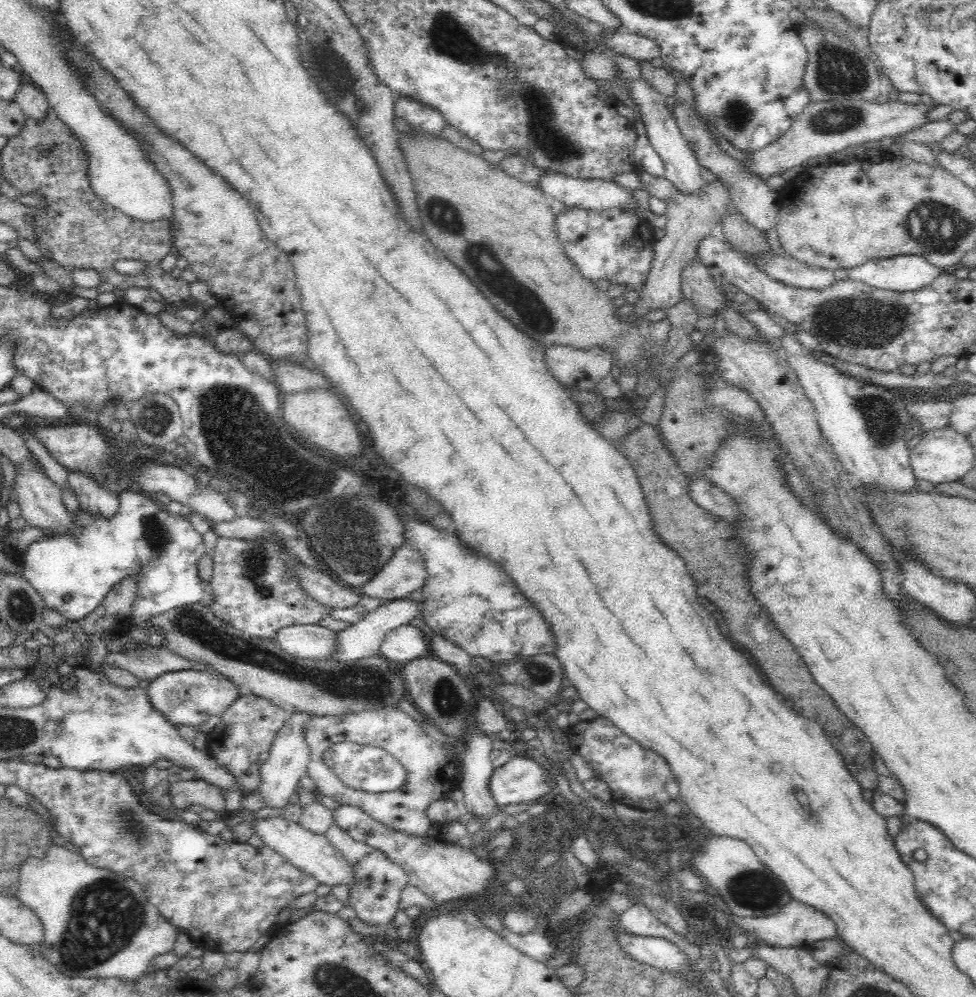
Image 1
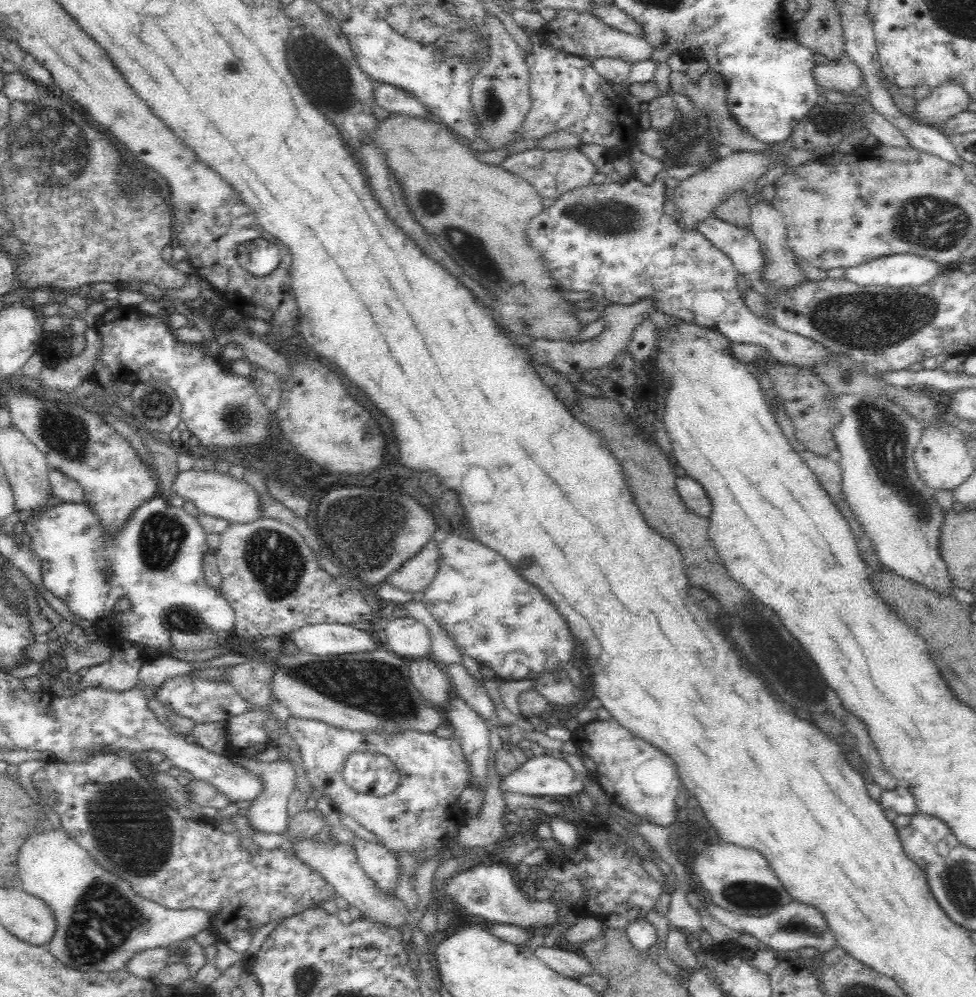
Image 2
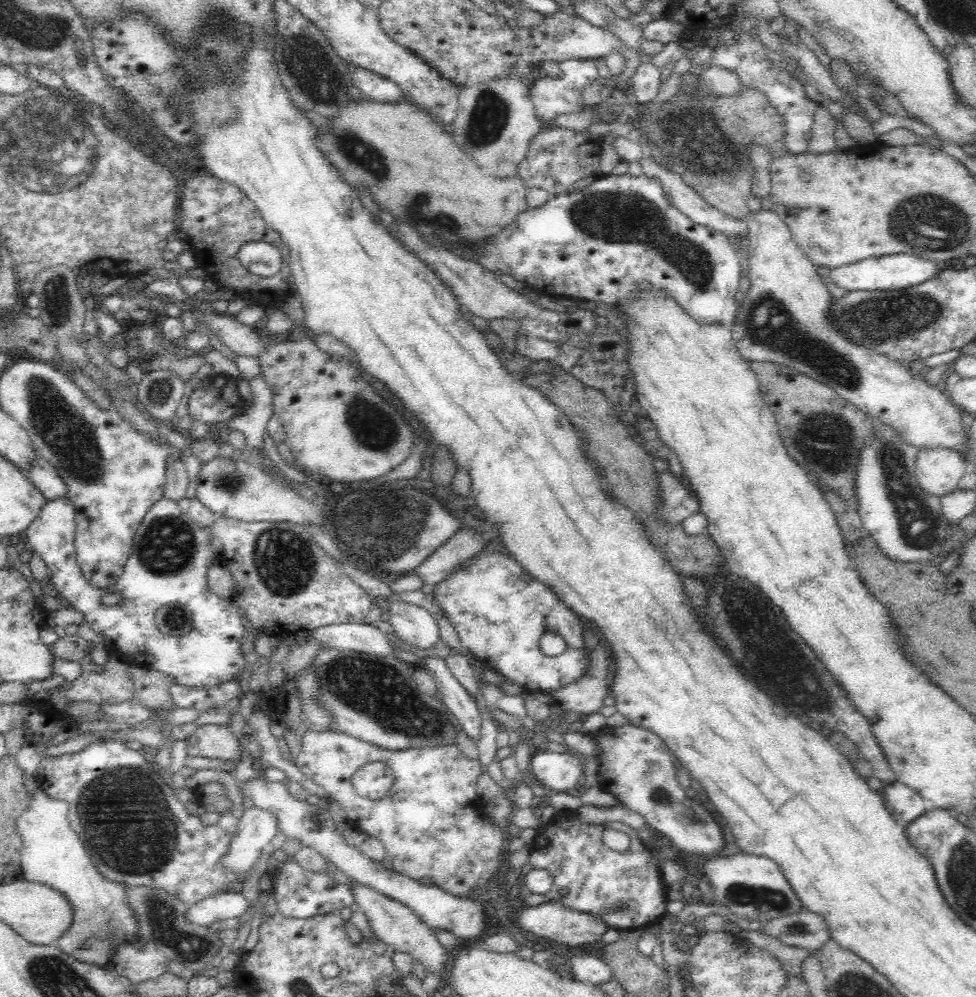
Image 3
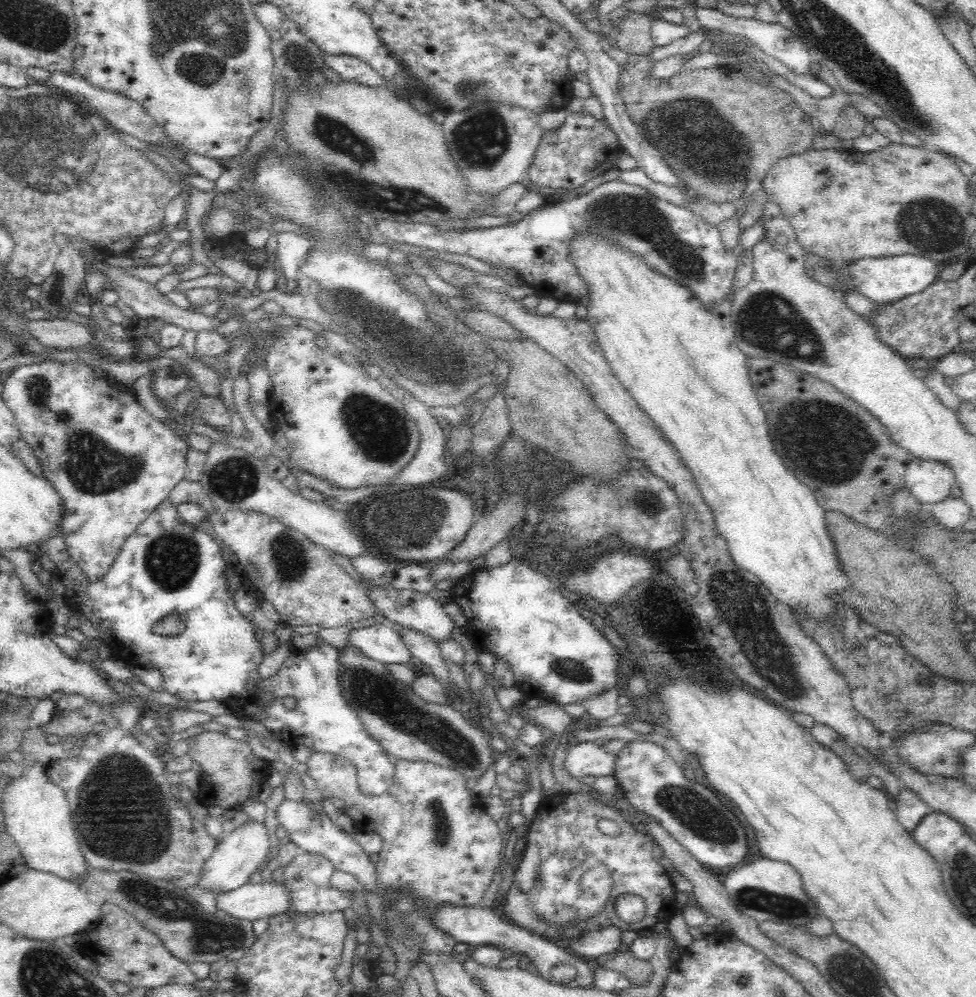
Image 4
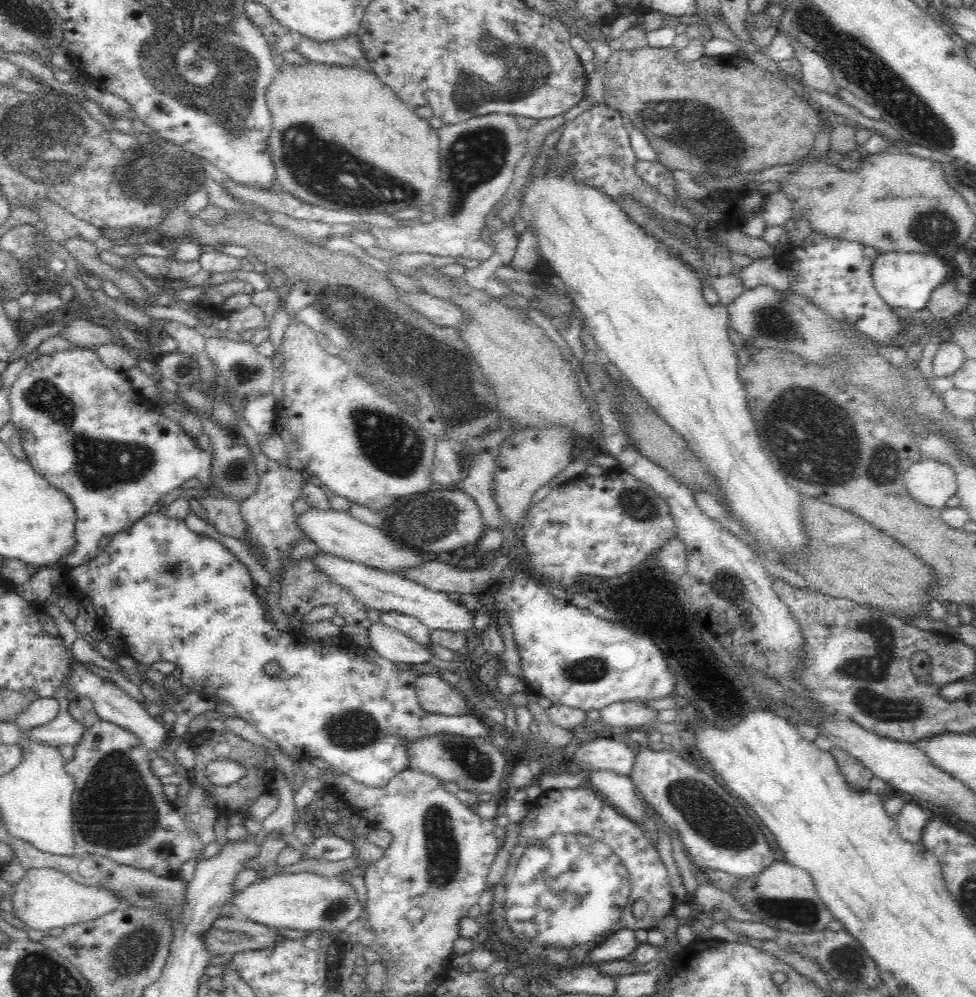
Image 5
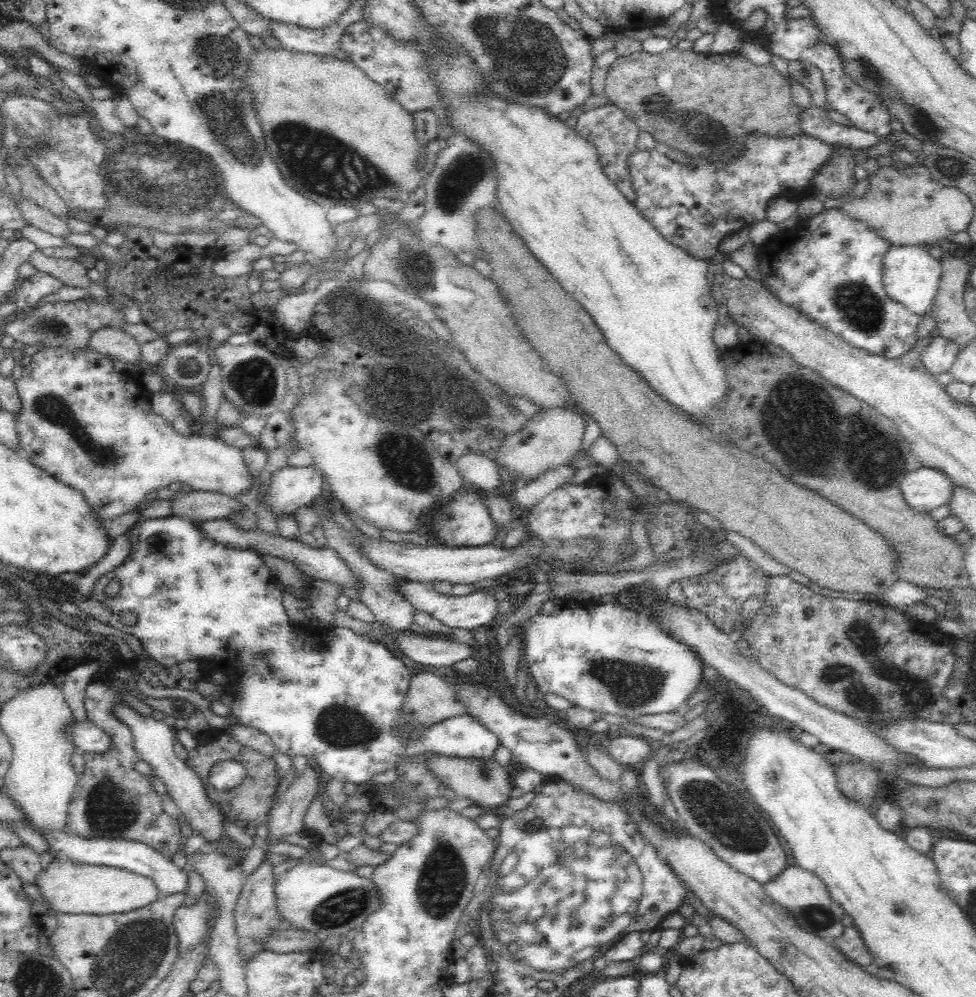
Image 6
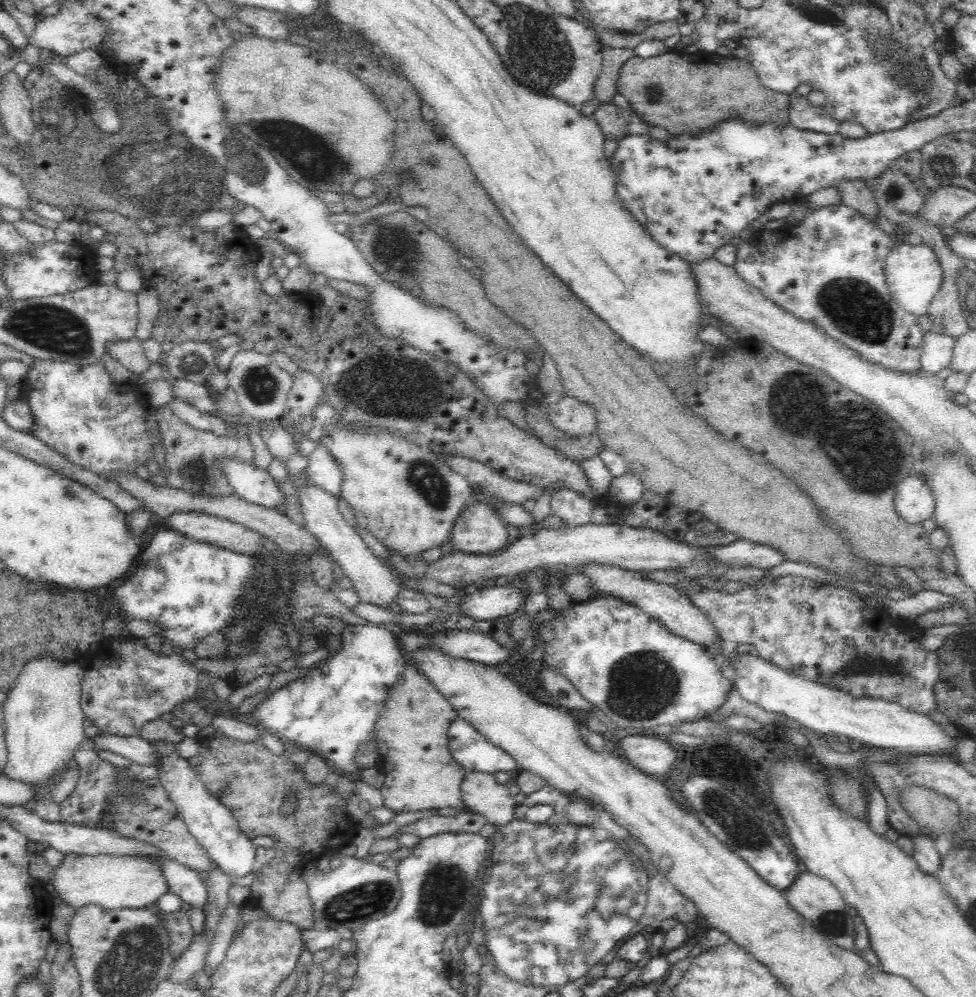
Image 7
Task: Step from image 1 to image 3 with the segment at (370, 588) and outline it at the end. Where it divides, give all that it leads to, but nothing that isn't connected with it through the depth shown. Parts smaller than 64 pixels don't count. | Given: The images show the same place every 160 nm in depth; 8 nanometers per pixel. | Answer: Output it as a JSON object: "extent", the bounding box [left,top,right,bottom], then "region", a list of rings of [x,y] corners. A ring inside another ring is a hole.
{"extent":[408,529,491,584],"region":[[[461,529],[454,532],[444,544],[441,544],[428,558],[424,558],[408,574],[416,575],[422,584],[442,582],[458,564],[468,560],[491,545],[473,529]]]}

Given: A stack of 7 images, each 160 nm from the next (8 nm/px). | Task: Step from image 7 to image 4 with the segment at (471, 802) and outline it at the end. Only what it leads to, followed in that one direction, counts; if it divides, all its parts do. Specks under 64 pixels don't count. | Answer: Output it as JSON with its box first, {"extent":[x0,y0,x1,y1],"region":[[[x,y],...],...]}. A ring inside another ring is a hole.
{"extent":[339,645,497,778],"region":[[[350,645],[339,650],[339,686],[346,703],[354,709],[356,717],[360,719],[362,727],[368,731],[373,740],[376,740],[390,758],[404,760],[427,760],[434,764],[441,764],[448,768],[457,768],[466,778],[481,777],[490,761],[497,752],[490,746],[491,735],[468,723],[450,704],[426,702],[412,689],[412,685],[404,685],[394,680],[388,666],[390,664],[372,660],[358,648]]]}

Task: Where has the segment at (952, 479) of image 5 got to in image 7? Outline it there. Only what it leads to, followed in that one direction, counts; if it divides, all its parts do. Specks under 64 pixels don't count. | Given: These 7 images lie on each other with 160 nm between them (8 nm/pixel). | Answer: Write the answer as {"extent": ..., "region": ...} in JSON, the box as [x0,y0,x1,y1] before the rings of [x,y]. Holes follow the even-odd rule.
{"extent":[894,472,935,524],"region":[[[914,472],[898,482],[894,502],[899,516],[912,524],[932,517],[935,509],[931,488],[921,474]]]}

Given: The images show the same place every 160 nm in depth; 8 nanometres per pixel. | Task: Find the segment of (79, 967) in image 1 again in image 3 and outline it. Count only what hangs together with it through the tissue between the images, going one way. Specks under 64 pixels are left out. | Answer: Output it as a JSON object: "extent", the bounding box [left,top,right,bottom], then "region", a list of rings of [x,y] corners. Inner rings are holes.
{"extent":[17,788,248,968],"region":[[[40,788],[30,797],[29,807],[17,822],[23,842],[20,850],[22,879],[50,886],[68,899],[72,922],[55,945],[78,961],[109,968],[113,952],[139,936],[135,914],[126,904],[126,886],[108,881],[96,868],[82,840],[69,825],[66,801],[54,800]],[[226,891],[189,905],[184,917],[192,925],[208,926],[212,922],[223,925],[228,918],[241,917],[247,906],[248,901],[241,892]]]}

